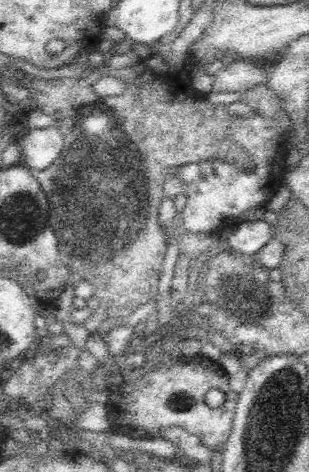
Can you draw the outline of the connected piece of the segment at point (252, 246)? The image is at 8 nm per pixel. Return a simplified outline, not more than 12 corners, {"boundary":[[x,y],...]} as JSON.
{"boundary":[[264,220],[237,224],[231,252],[255,255],[272,240]]}

